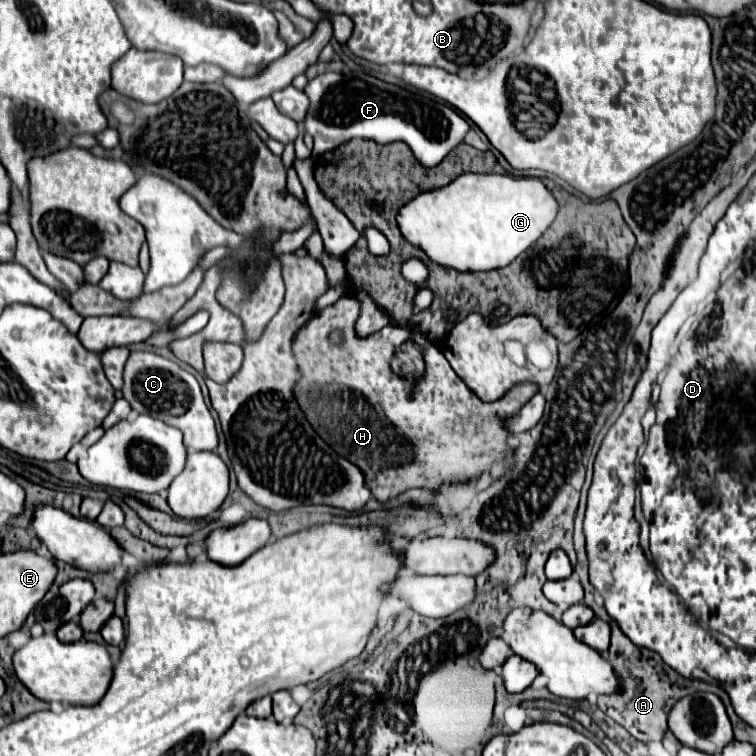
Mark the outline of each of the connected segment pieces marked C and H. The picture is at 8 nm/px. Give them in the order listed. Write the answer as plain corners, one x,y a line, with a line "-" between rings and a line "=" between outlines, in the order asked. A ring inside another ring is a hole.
130,352
126,368
124,368
124,398
130,402
130,406
140,412
148,414
152,418
158,418
184,434
184,446
190,452
214,452
218,446
218,434
214,426
214,418
210,410
204,404
200,384
196,378
184,370
180,364
166,360
154,352
=
340,298
336,304
324,308
324,310
318,312
314,318
310,318
308,324
302,326
302,328
296,332
296,338
292,340
292,352
294,352
294,358
296,358
296,364
298,364
298,370
300,370
302,376
300,376
300,382
296,382
296,386
294,386
294,400
296,400
296,404
300,406
300,410
304,412
306,420
310,422
310,426
316,430
316,434
320,434
320,438
322,438
334,452
338,452
342,458
350,460
352,464
356,464
356,466
362,470
364,480
366,480
366,486
368,486
368,490
372,492
372,496
378,498
380,502
386,502
386,500
398,496
400,492
404,492
404,490
408,490
408,488
416,488
416,486
424,486
424,488
436,490
436,488
440,488
440,486
444,486
444,484
450,484
450,482
476,480
476,478
480,478
484,472
490,472
490,468
492,468
494,462
508,460
510,454
504,456
504,452
506,452
506,450
512,452
512,448
508,448
508,442
506,442
506,440
508,440
508,432
506,432
504,426
502,426
502,418
512,416
512,412
516,412
520,406
524,406
524,402
526,402
532,394
536,394
538,388
532,386
532,382
530,382
530,384
526,382
526,384
514,386
514,388
512,388
504,398
500,398
498,402
482,404
482,402
476,398
476,394
472,394
472,392
466,388
466,384
460,382
460,378
456,378
456,374
454,374
454,370
450,368
450,364
448,364
448,360
444,358
444,354
442,354
434,344
430,344
428,340
424,340
424,336
420,336
420,334
410,334
406,328
388,324
384,330
380,330
380,332
376,332
376,334
372,334
372,336
368,336
368,338
358,338
356,332
354,332
354,324
356,324
356,318
358,318
358,308
360,308
360,306
356,306
356,300
354,300
354,298
-
334,330
340,330
340,332
342,332
342,342
340,342
340,344
332,344
330,338
328,338
-
408,338
414,338
420,346
424,346
424,360
426,360
426,372
424,372
424,376
422,376
414,386
410,386
410,388
408,388
408,382
406,382
404,378
398,378
398,374
394,374
392,368
390,368
390,360
392,360
396,346
402,344
402,342
406,342

